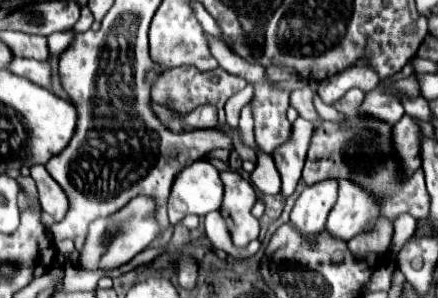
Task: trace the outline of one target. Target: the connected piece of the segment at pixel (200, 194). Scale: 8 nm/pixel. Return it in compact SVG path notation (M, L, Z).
M197 159L189 167L183 167L171 187L169 195L169 219L171 225L179 223L185 215L207 215L221 207L223 183L219 171L209 159Z

